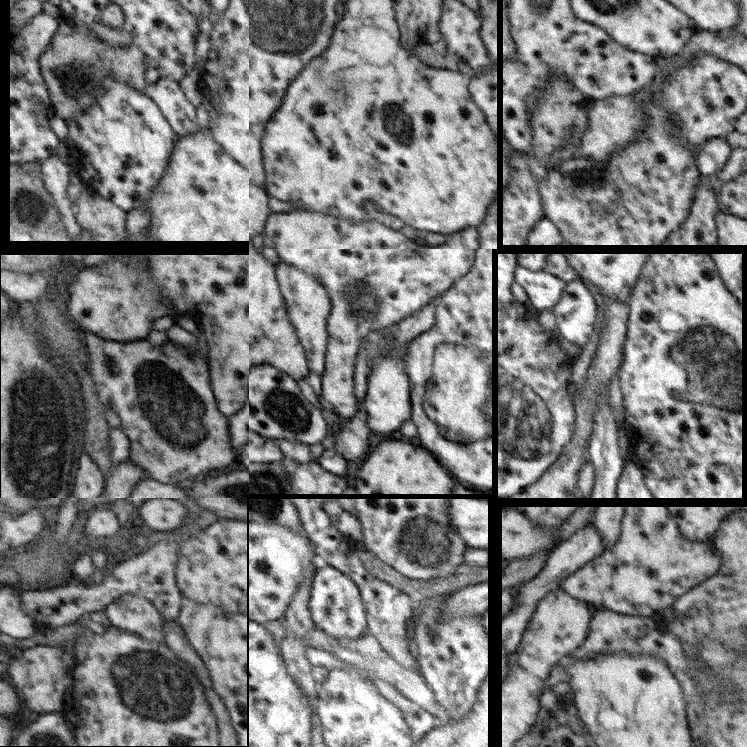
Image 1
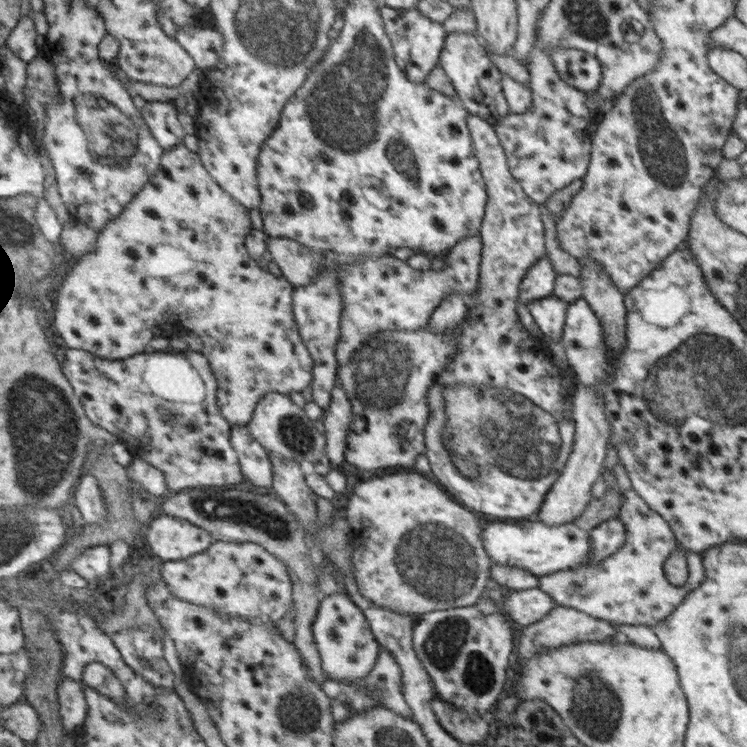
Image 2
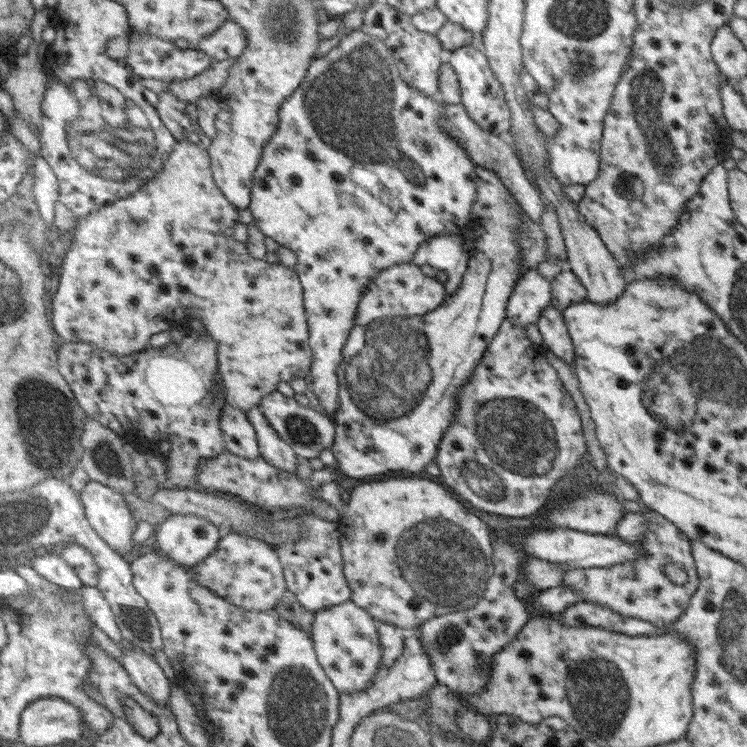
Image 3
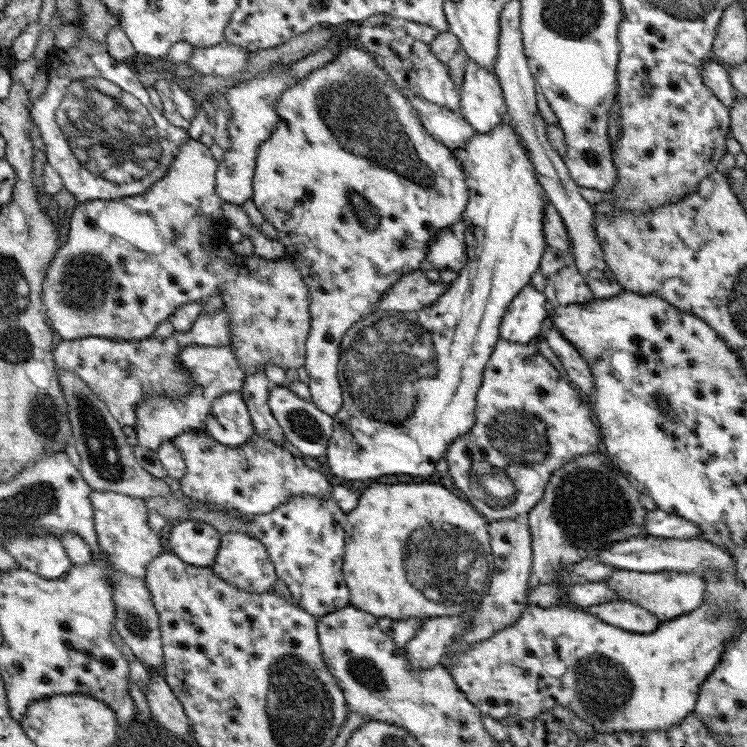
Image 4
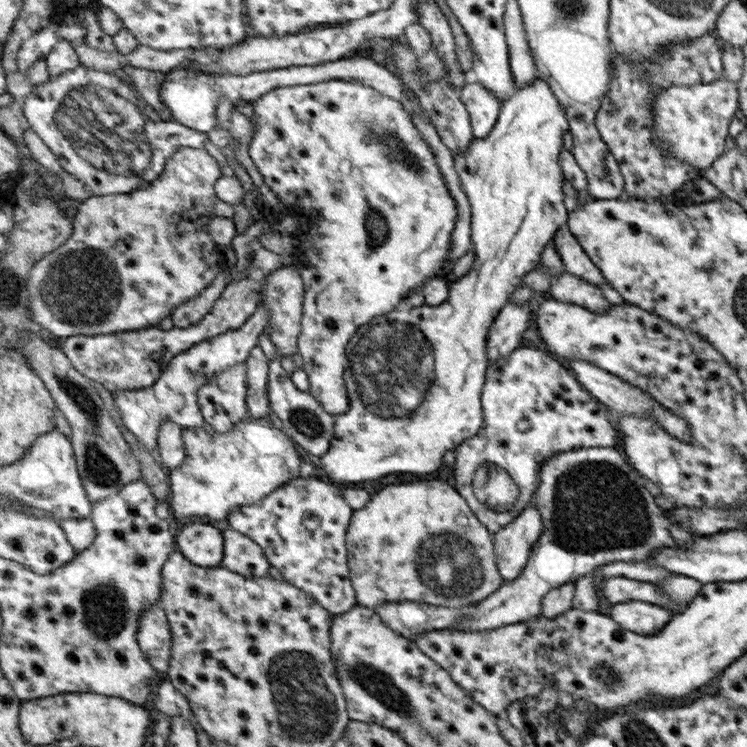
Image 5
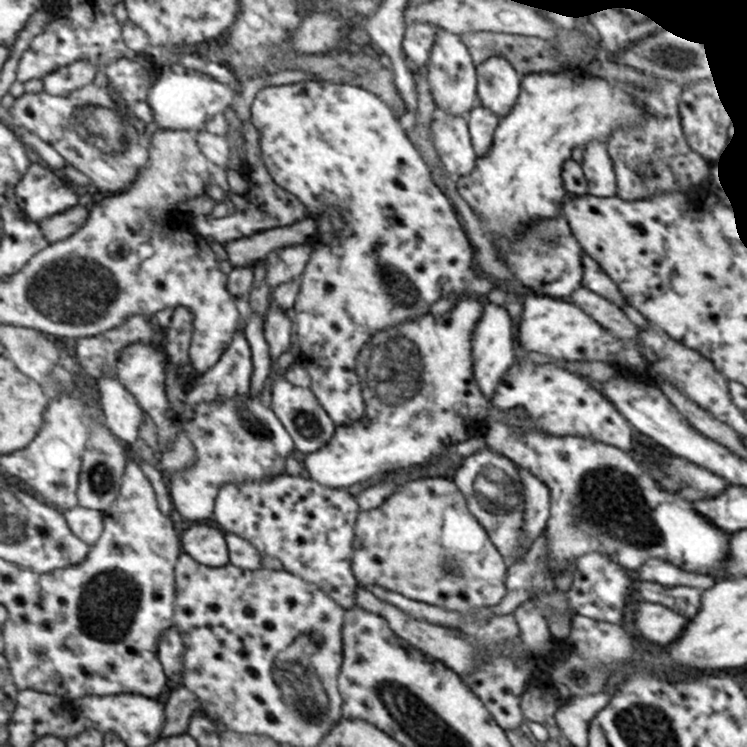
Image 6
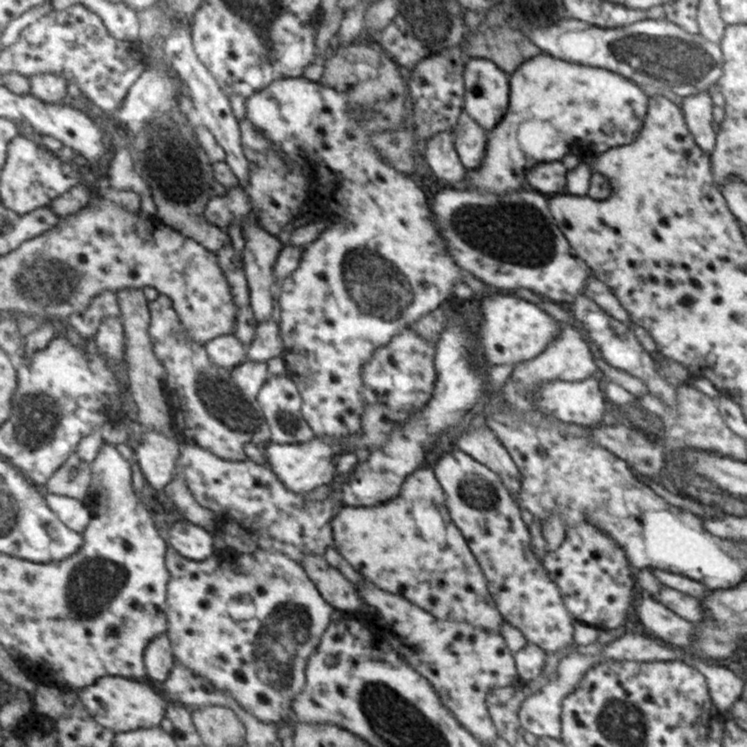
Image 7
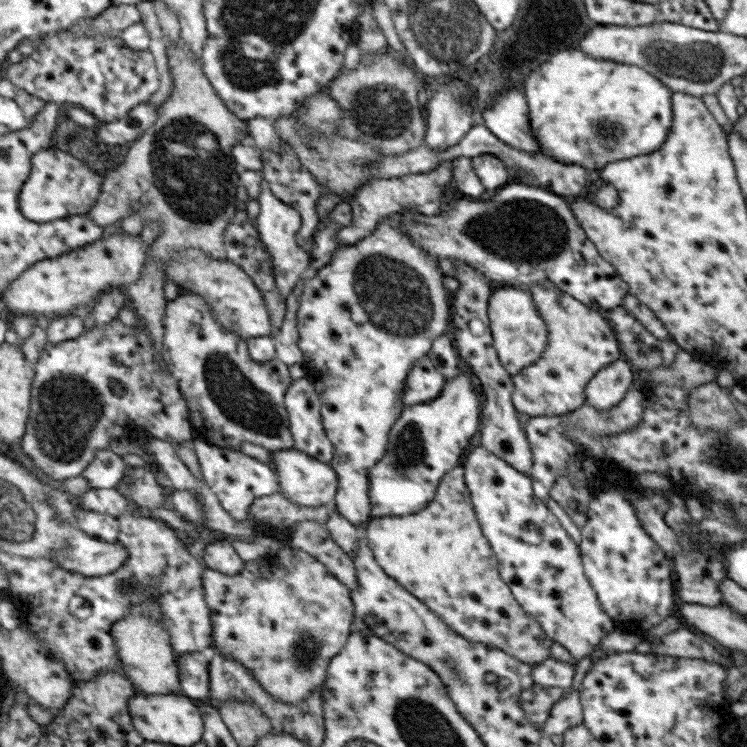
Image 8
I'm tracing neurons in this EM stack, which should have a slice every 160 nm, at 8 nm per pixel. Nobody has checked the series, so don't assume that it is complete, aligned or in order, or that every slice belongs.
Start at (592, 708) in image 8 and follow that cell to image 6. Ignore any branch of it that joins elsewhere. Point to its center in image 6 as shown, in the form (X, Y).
(680, 740)

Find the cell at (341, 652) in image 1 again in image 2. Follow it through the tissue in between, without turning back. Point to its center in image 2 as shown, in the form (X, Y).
(468, 729)

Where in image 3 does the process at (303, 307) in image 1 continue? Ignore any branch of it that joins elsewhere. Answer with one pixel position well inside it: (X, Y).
(355, 109)

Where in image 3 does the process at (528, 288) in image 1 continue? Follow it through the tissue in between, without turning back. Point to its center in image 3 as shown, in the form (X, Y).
(551, 326)

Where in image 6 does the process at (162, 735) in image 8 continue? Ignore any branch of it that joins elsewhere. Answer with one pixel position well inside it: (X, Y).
(139, 720)

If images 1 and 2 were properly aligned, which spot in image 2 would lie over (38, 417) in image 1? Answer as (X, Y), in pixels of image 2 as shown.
(35, 434)

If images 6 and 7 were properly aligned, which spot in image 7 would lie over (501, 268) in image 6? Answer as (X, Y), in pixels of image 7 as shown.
(483, 265)

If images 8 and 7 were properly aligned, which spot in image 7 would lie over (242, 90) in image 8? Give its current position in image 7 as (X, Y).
(228, 82)

